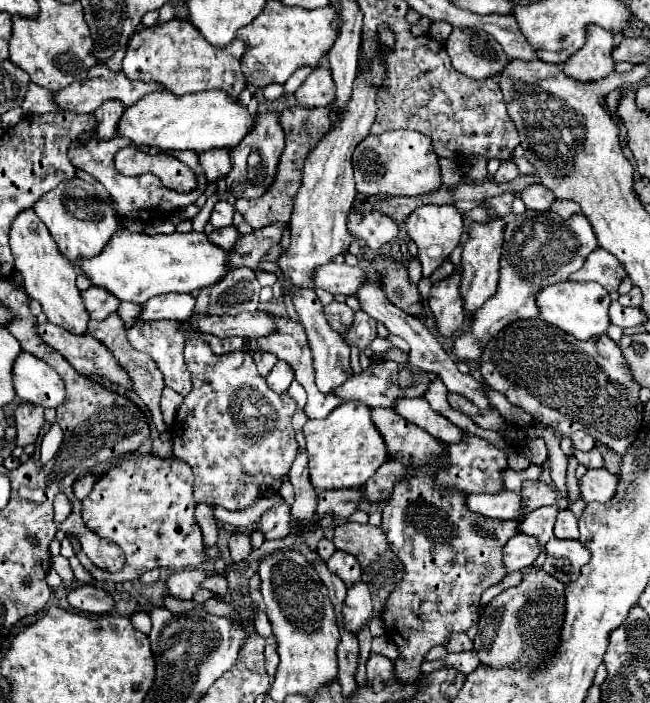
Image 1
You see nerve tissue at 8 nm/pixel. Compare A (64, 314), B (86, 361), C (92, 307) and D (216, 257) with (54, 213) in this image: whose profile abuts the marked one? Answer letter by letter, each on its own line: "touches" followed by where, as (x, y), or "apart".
A: touches (50, 235)
B: apart
C: apart
D: touches (102, 248)

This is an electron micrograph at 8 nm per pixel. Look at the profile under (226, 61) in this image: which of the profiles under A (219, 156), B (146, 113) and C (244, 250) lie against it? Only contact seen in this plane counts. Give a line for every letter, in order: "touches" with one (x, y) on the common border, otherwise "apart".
A: apart
B: touches (202, 91)
C: apart

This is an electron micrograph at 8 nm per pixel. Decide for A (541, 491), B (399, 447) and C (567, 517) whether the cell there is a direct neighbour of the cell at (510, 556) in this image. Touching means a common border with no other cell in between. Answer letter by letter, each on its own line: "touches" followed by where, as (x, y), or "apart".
A: apart
B: touches (502, 552)
C: apart

